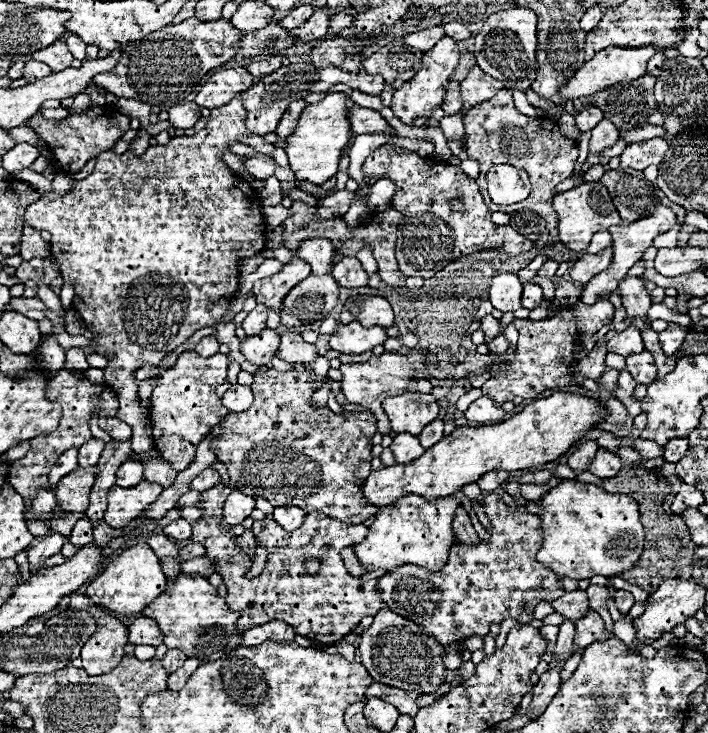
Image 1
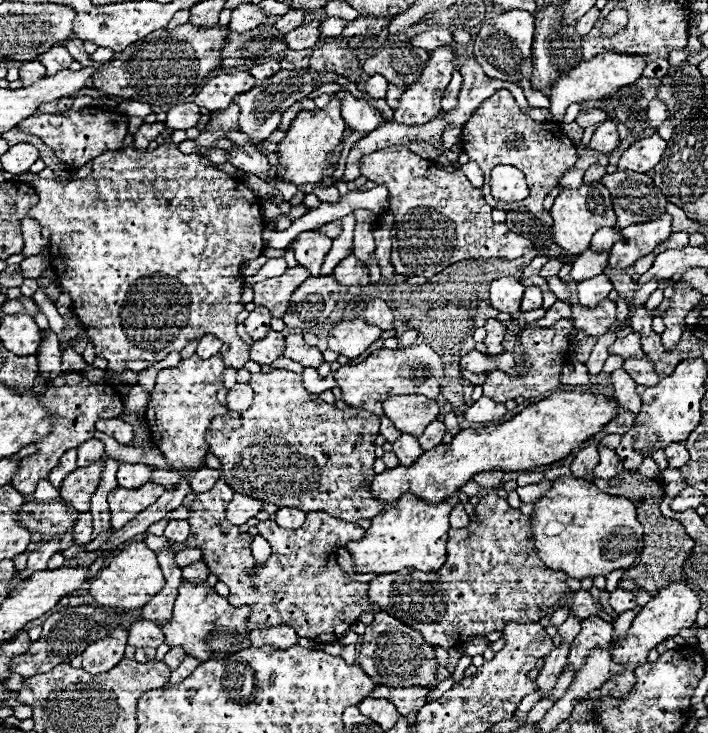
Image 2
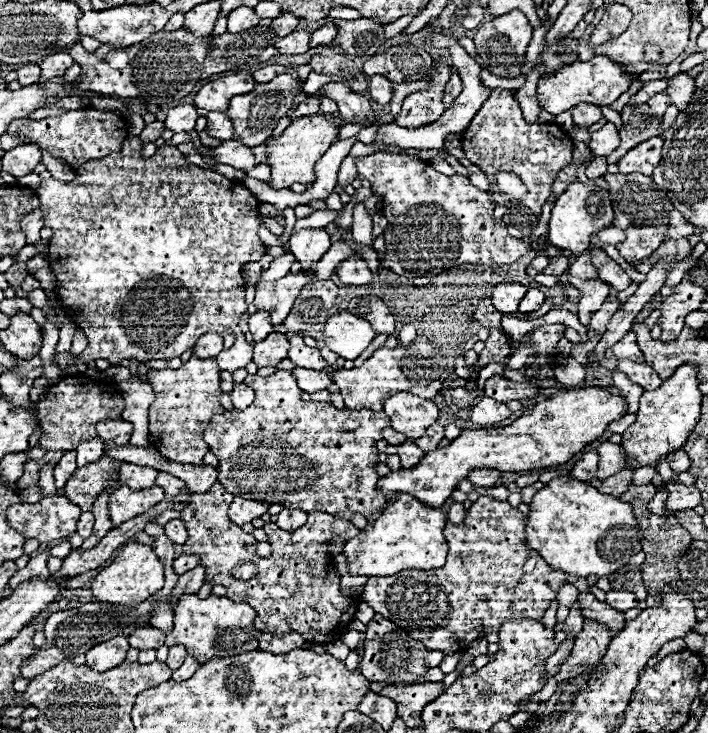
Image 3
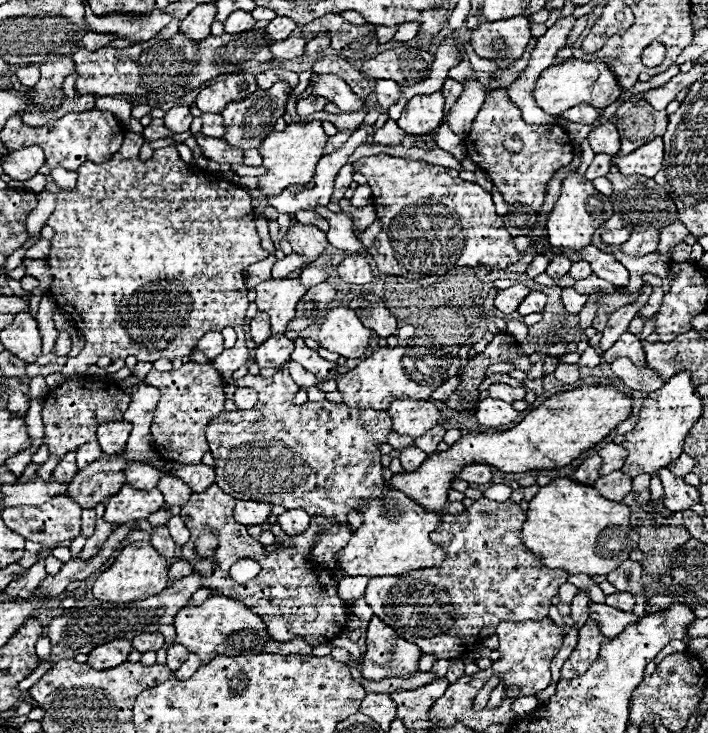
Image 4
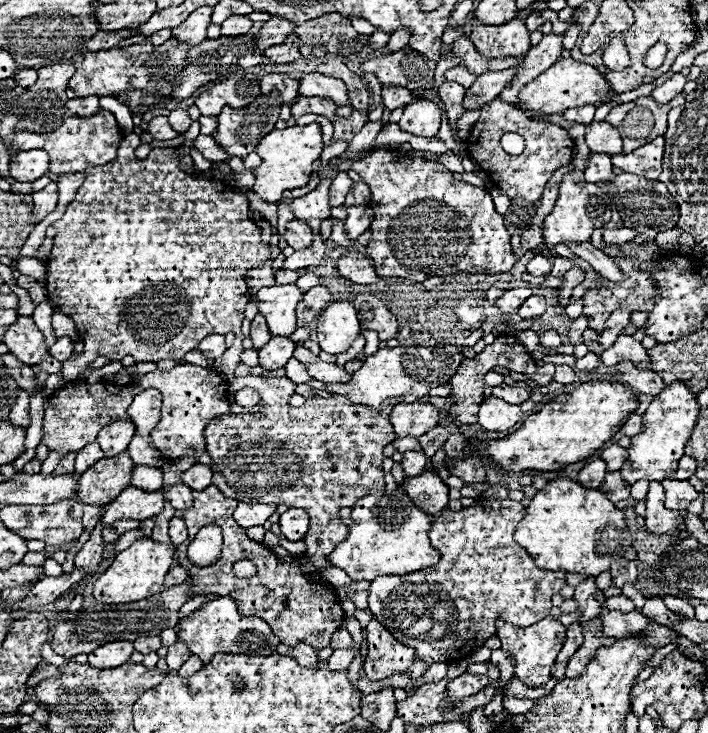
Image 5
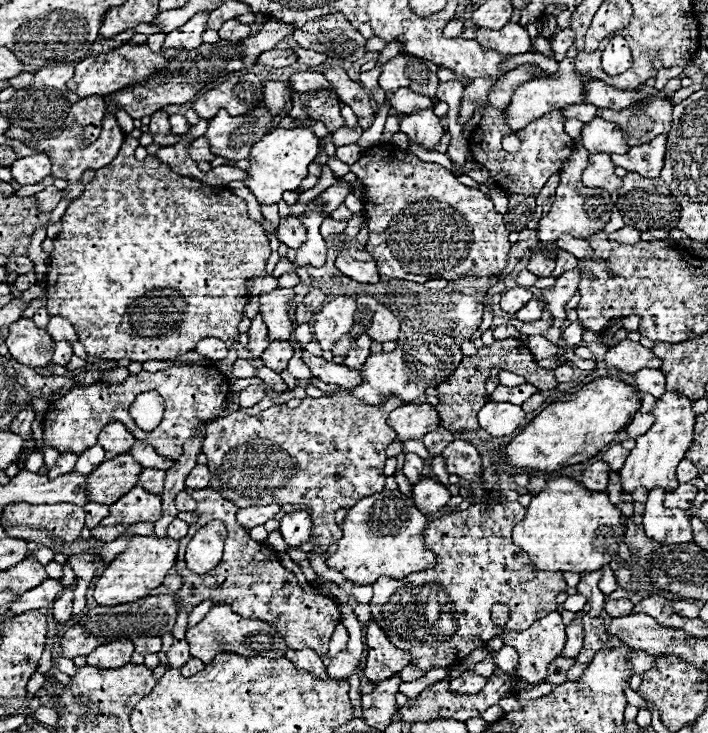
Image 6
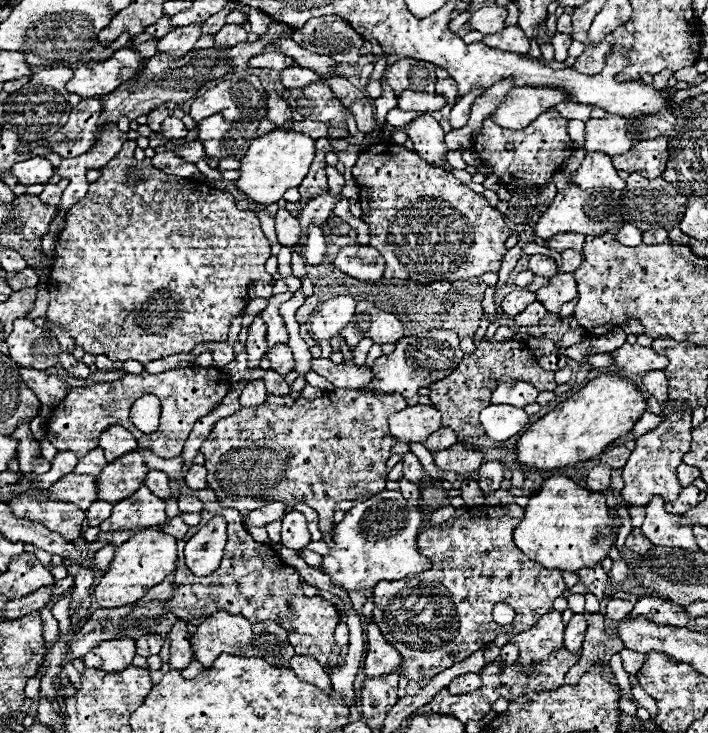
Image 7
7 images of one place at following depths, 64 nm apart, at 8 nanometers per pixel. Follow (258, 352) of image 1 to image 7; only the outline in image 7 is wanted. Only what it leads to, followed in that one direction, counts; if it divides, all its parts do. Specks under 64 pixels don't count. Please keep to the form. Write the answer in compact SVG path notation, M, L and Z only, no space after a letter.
M286 344L274 346L274 348L268 352L268 358L270 358L270 362L272 362L272 370L278 372L278 374L282 374L282 376L288 376L288 374L294 372L294 368L296 368L292 350L290 350Z

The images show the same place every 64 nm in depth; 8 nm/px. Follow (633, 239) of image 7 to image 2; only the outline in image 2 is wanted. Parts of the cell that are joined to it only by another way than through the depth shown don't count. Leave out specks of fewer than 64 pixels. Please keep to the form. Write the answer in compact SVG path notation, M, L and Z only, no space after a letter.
M600 228L594 238L592 238L592 246L590 250L594 252L604 252L608 248L612 248L616 244L616 238L620 238L620 234L616 234L616 228Z

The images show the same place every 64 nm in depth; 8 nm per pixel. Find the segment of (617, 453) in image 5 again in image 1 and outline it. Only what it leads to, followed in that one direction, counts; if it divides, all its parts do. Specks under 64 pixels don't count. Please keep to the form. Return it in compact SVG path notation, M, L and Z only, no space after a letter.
M600 448L592 466L590 466L590 472L596 474L598 478L612 478L612 476L618 474L620 468L622 468L620 458L614 452L608 452L608 450Z

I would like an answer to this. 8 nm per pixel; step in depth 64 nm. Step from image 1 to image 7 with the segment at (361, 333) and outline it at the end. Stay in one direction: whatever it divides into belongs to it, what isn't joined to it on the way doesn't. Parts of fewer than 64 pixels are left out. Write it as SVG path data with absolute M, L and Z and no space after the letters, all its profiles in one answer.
M336 296L318 306L310 318L310 332L316 340L330 340L348 322L352 322L356 300L350 296Z

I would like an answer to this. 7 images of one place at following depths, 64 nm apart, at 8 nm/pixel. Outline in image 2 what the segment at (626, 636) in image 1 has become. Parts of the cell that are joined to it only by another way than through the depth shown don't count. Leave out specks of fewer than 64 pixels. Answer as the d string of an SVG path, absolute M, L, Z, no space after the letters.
M628 610L618 616L618 619L612 623L616 637L626 637L626 632L628 631L628 628L630 628L635 616L636 613L633 610Z

